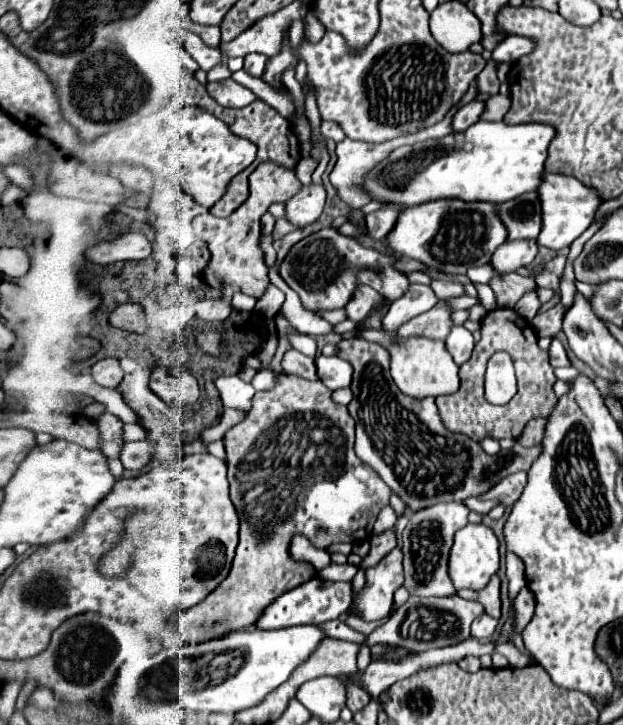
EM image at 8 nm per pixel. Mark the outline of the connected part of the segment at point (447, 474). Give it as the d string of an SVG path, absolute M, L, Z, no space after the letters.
M343 339L337 343L337 357L349 361L355 369L353 373L353 401L349 403L349 413L357 423L357 441L355 453L361 461L371 465L379 477L395 491L411 511L427 507L429 503L439 501L465 501L467 497L477 497L487 493L493 485L497 485L503 477L513 475L517 471L529 471L533 461L541 455L541 443L533 447L525 447L519 441L511 449L501 449L497 455L489 455L483 451L479 441L471 439L469 435L449 431L437 411L435 399L411 399L403 395L389 375L389 351L379 343L369 343L363 339Z

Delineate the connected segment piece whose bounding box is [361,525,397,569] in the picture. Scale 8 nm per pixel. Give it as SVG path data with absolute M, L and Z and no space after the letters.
M395 525L387 531L383 531L381 535L373 535L371 537L371 549L367 553L367 557L363 559L361 567L363 569L369 569L369 567L375 567L393 547L397 547L397 537L395 537Z

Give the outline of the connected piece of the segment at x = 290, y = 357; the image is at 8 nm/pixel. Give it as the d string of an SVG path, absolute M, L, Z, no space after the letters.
M289 349L283 357L283 371L289 373L289 375L297 375L297 377L303 377L308 380L318 380L317 369L313 359L295 351L295 349Z

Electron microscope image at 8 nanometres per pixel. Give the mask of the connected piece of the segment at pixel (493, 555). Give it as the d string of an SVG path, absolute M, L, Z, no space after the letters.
M465 525L455 533L455 543L449 553L449 579L453 581L453 587L457 591L469 587L469 589L479 589L485 587L491 575L495 575L499 569L499 541L495 533L485 527L485 525Z

